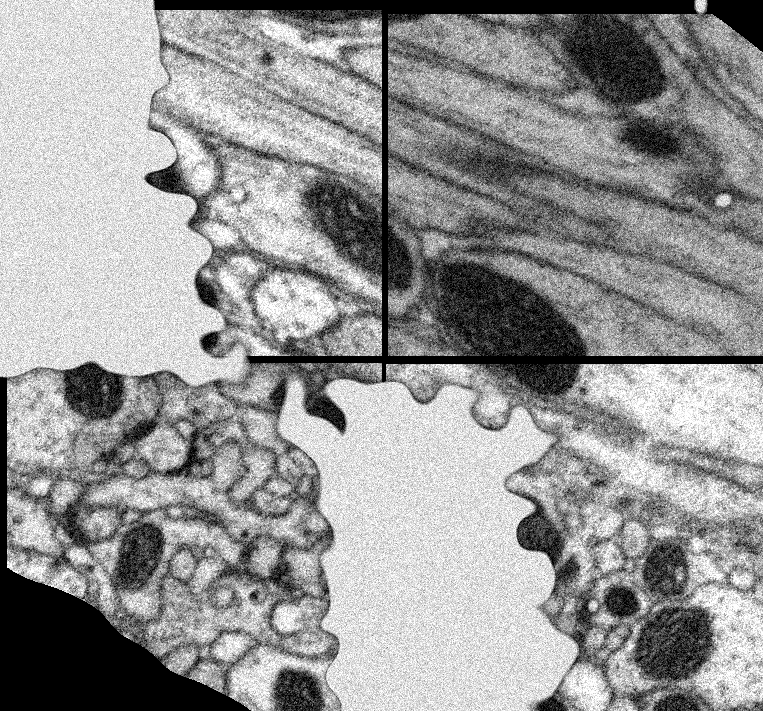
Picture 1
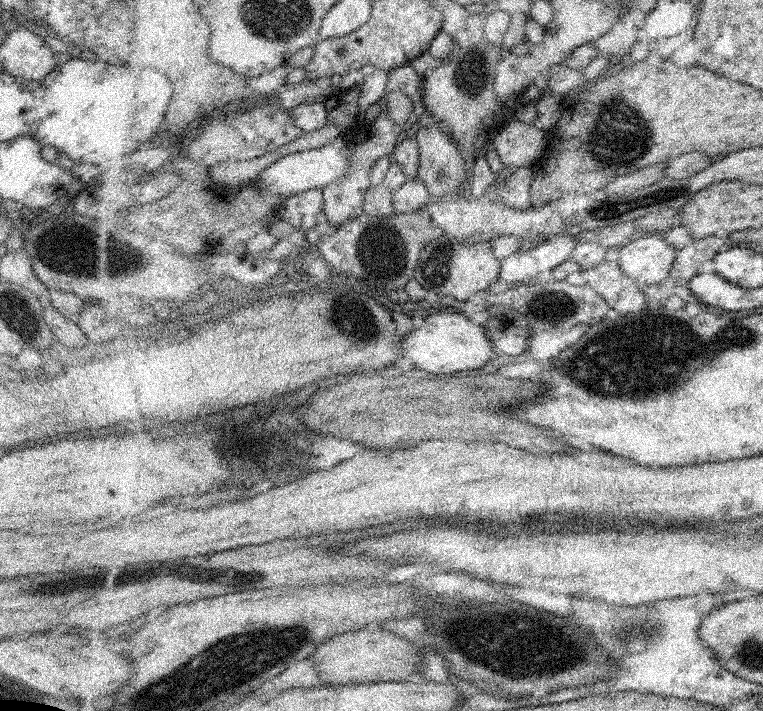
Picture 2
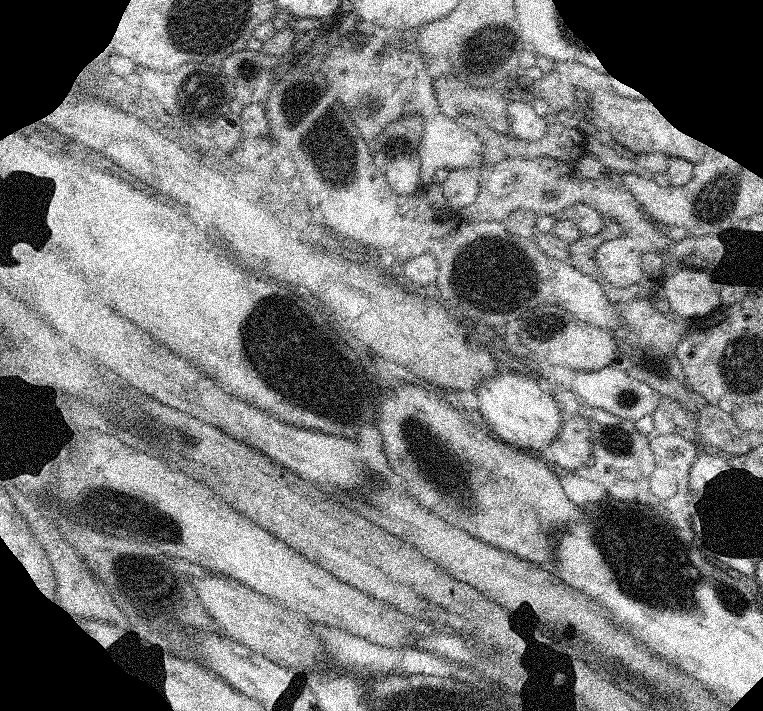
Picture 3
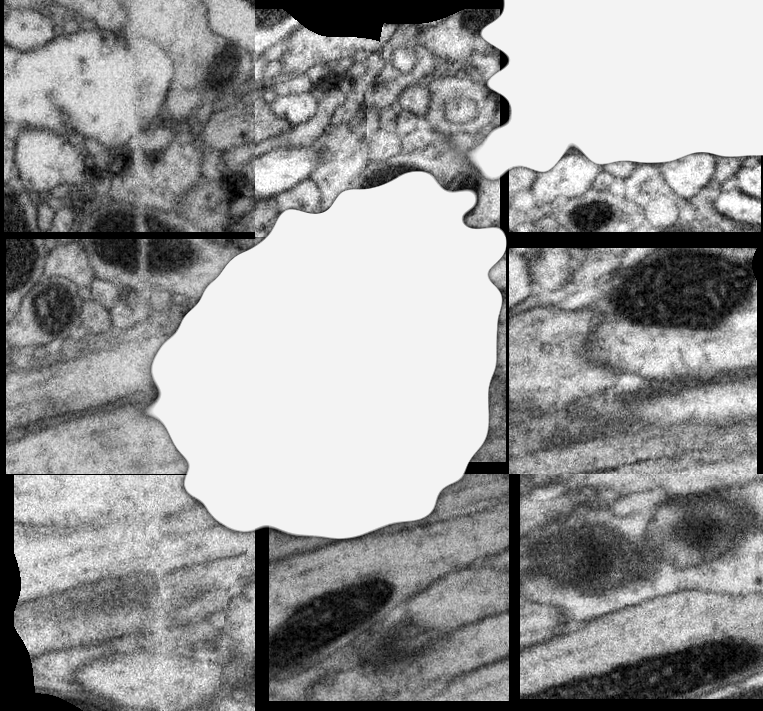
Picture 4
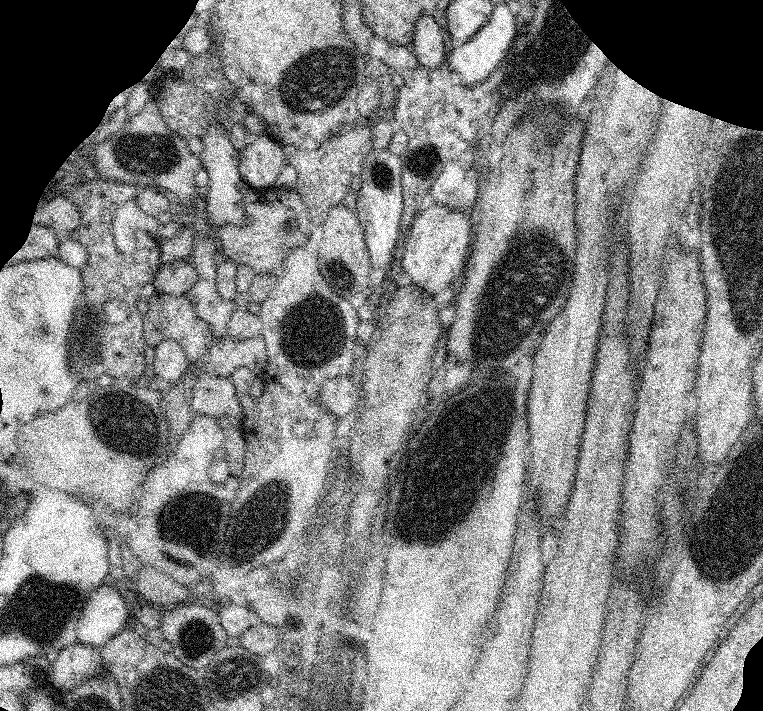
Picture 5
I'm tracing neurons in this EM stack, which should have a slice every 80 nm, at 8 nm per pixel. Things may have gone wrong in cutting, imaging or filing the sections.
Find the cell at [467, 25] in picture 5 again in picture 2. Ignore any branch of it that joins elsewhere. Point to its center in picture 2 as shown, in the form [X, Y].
[744, 266]

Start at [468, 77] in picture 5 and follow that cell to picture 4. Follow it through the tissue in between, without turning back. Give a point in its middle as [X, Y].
[736, 205]

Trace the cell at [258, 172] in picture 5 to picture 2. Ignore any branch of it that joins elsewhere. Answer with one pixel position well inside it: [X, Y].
[519, 145]

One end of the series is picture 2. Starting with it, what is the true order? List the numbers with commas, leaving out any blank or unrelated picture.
2, 4, 3, 1, 5

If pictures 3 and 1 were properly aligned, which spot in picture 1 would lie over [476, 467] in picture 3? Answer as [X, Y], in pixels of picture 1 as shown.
[340, 246]

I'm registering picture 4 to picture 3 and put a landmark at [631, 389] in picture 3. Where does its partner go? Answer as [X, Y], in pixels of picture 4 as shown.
[567, 168]

